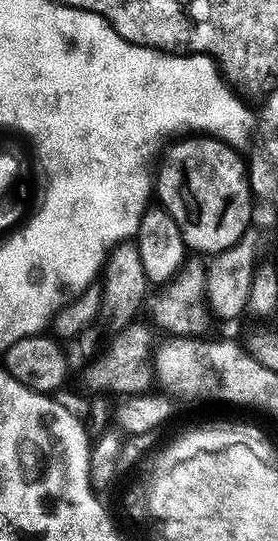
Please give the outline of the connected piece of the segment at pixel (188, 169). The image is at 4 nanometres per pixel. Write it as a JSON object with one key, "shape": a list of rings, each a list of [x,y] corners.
{"shape":[[[205,134],[175,139],[161,153],[156,164],[156,200],[175,220],[187,249],[217,254],[231,248],[251,227],[252,180],[242,159],[243,153]]]}

